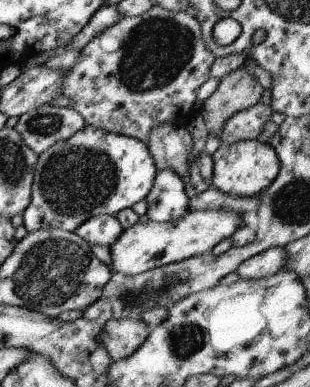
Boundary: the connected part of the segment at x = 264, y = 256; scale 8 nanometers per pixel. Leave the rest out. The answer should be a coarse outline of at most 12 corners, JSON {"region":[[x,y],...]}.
{"region":[[284,247],[255,254],[234,270],[239,279],[273,276],[285,266]]}

